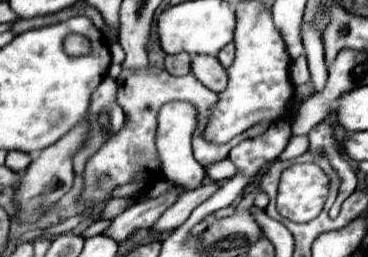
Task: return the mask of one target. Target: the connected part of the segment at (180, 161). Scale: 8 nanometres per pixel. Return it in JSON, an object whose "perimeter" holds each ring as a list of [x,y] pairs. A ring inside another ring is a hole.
{"perimeter":[[[167,102],[165,106],[161,106],[157,114],[157,124],[159,126],[157,126],[157,136],[155,136],[155,146],[157,146],[157,156],[161,162],[161,172],[167,176],[169,182],[175,182],[187,190],[201,186],[205,170],[193,158],[193,152],[191,152],[191,134],[197,124],[197,110],[187,102]]]}

